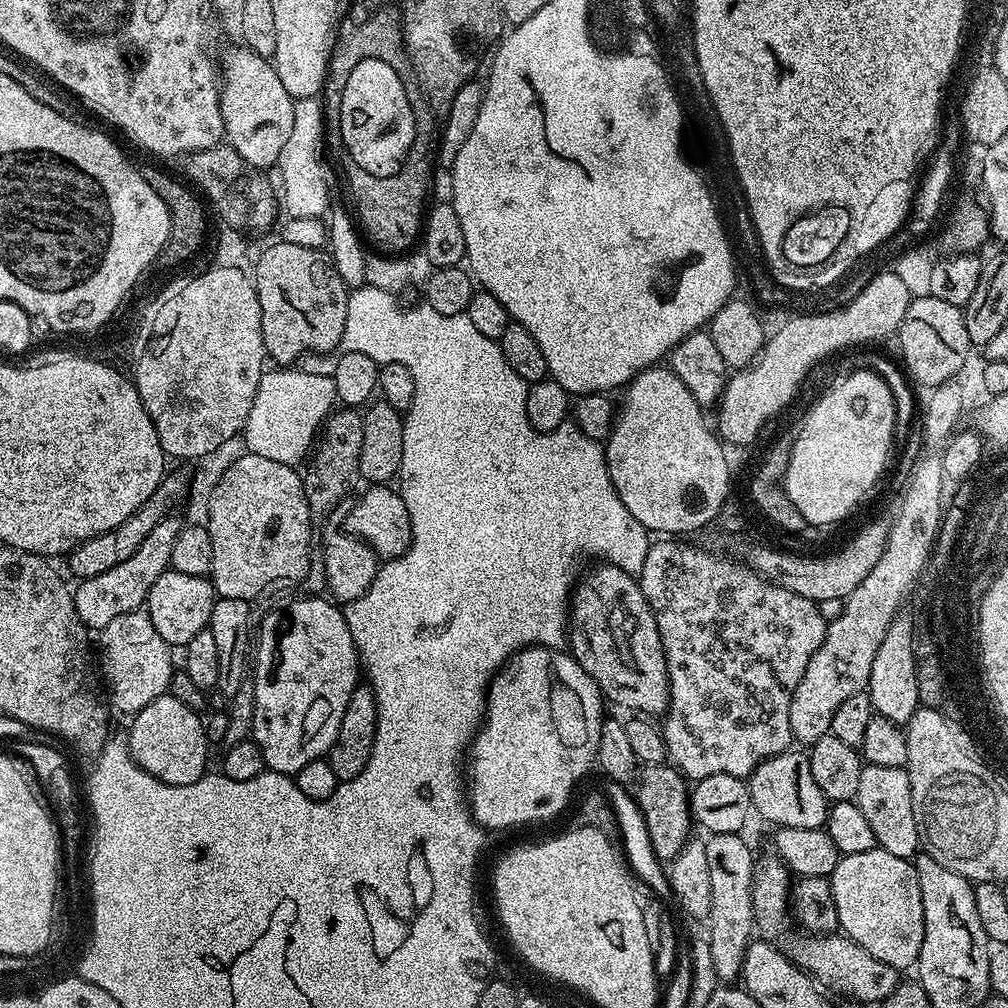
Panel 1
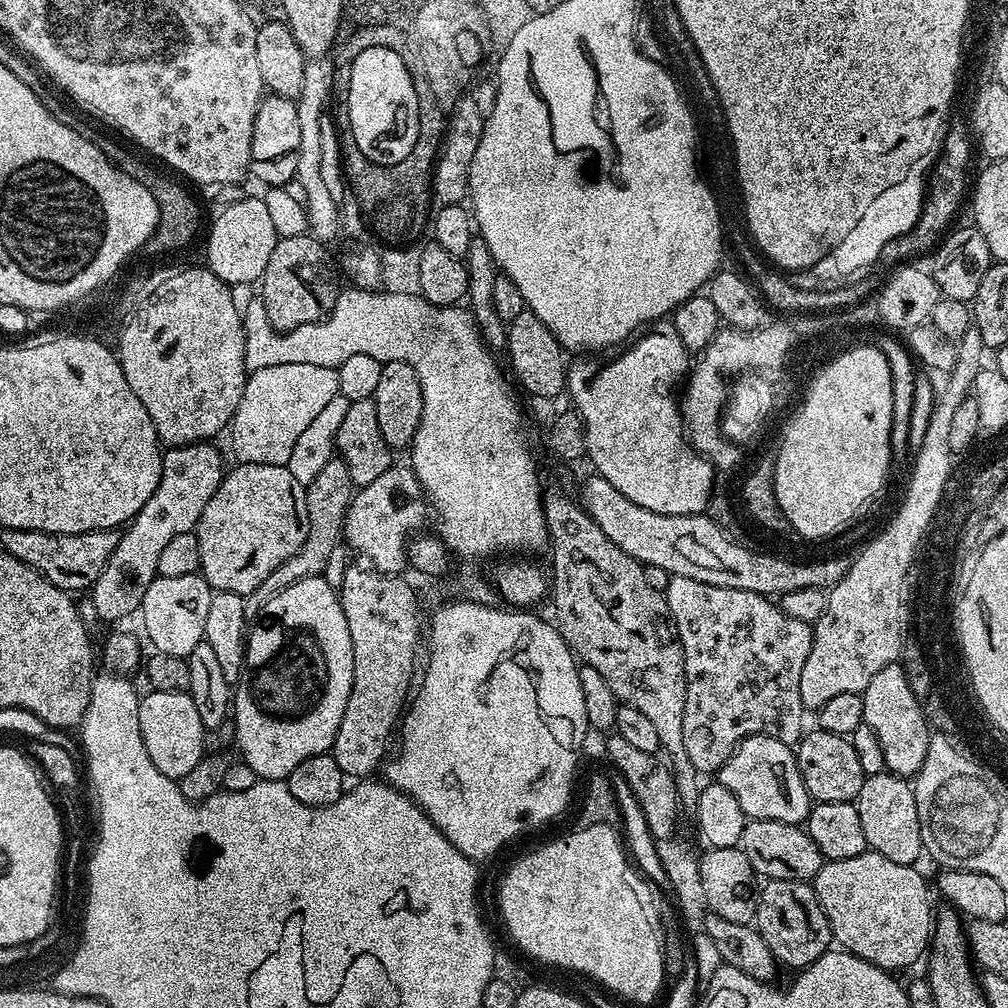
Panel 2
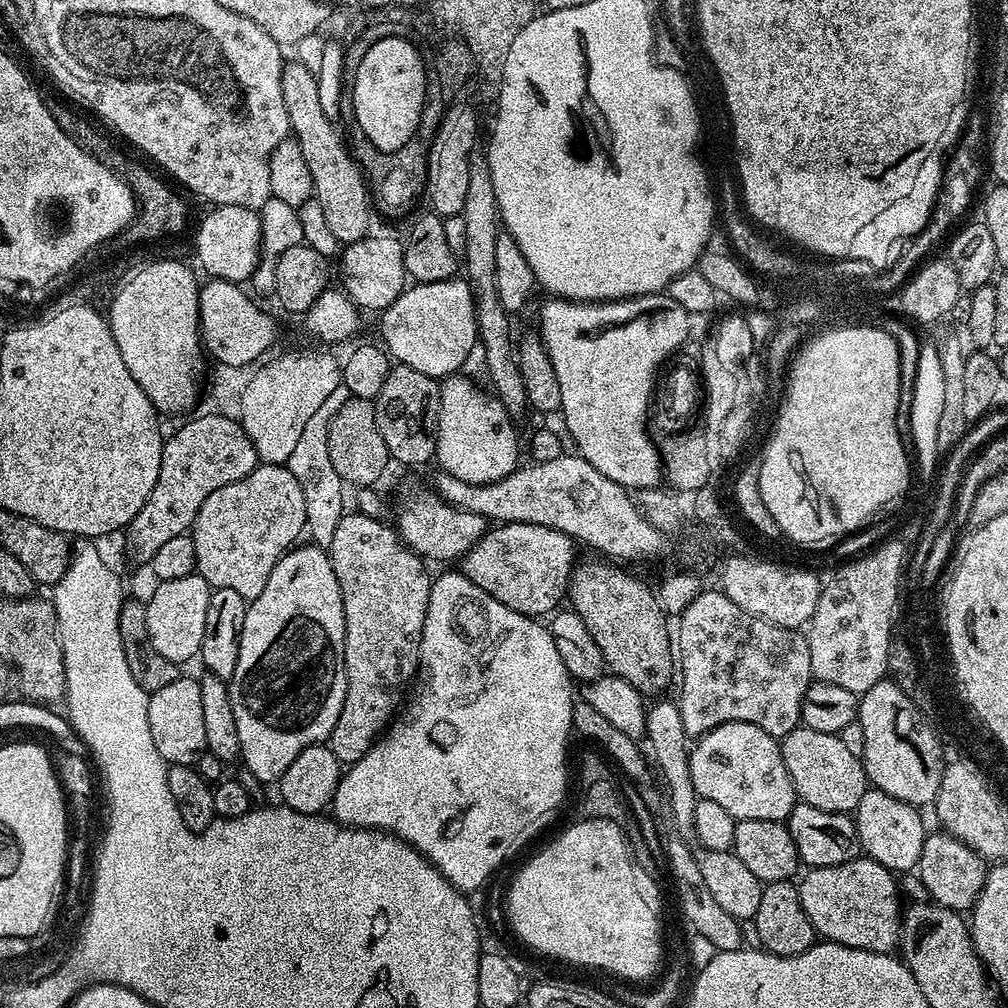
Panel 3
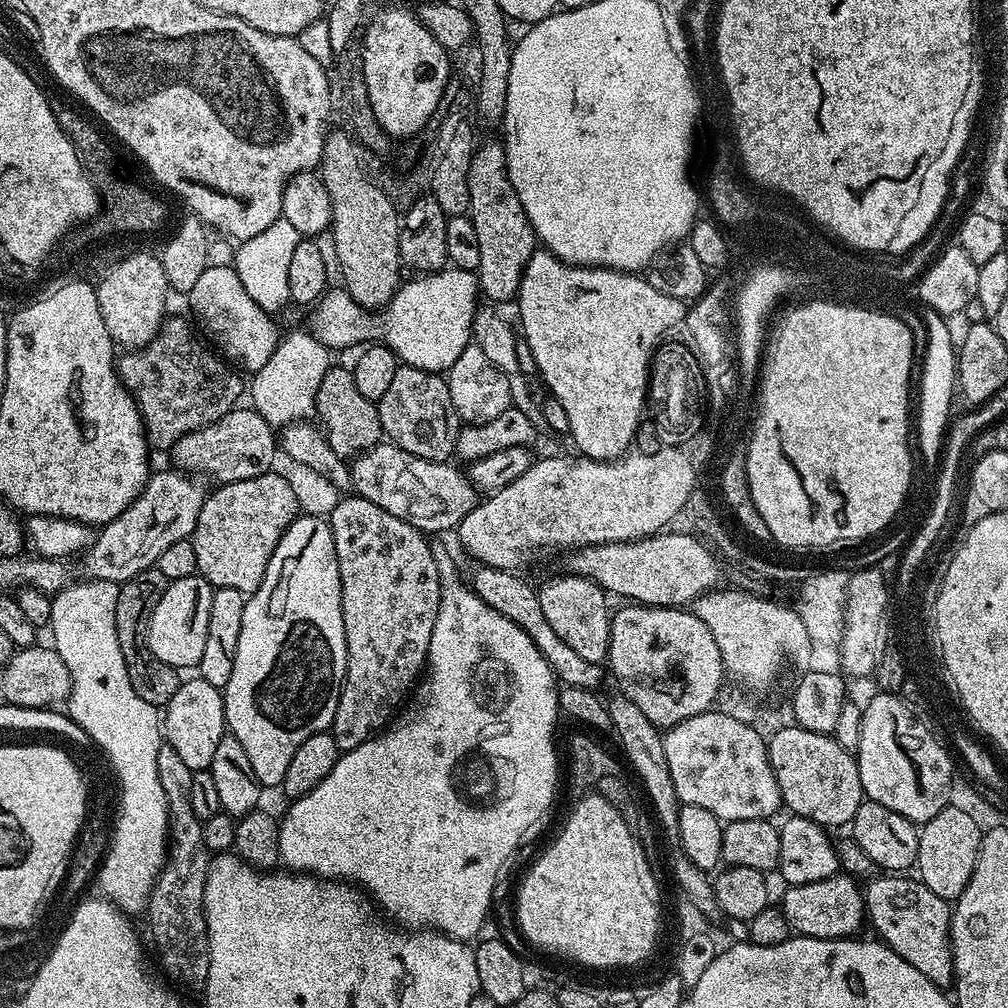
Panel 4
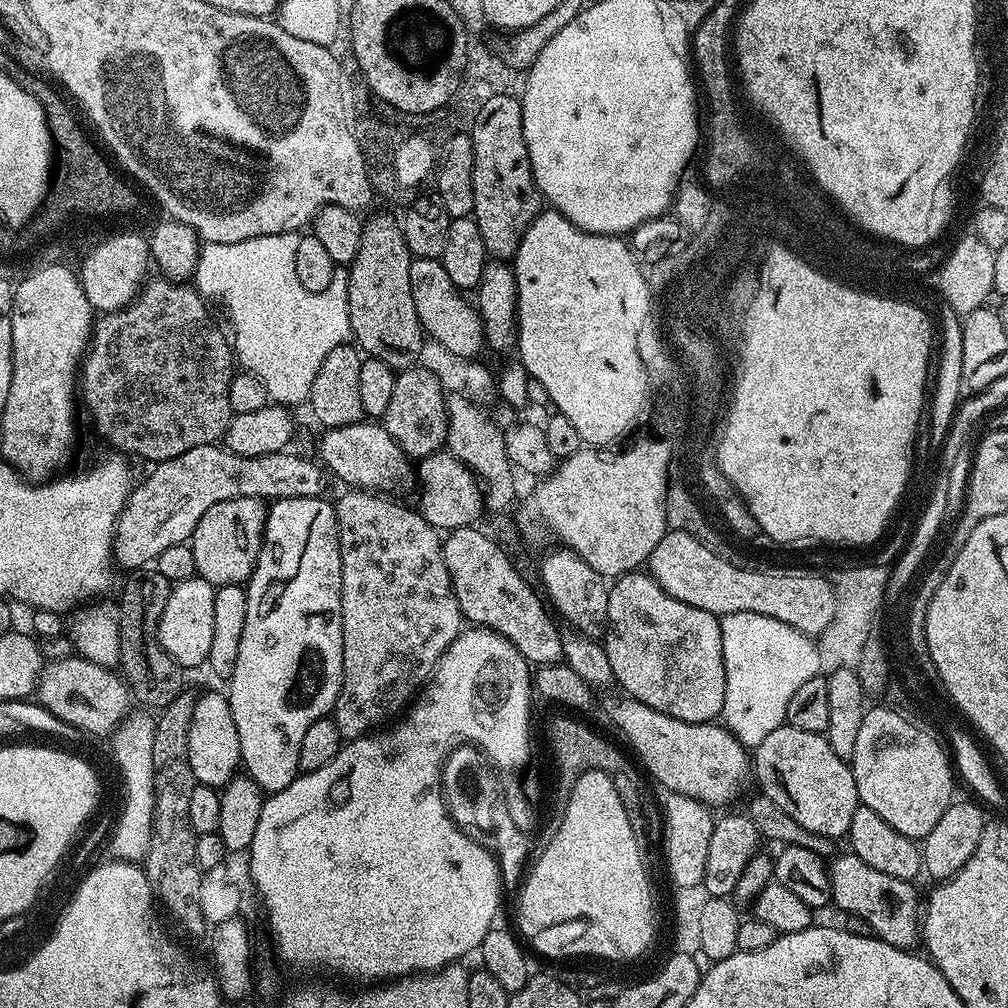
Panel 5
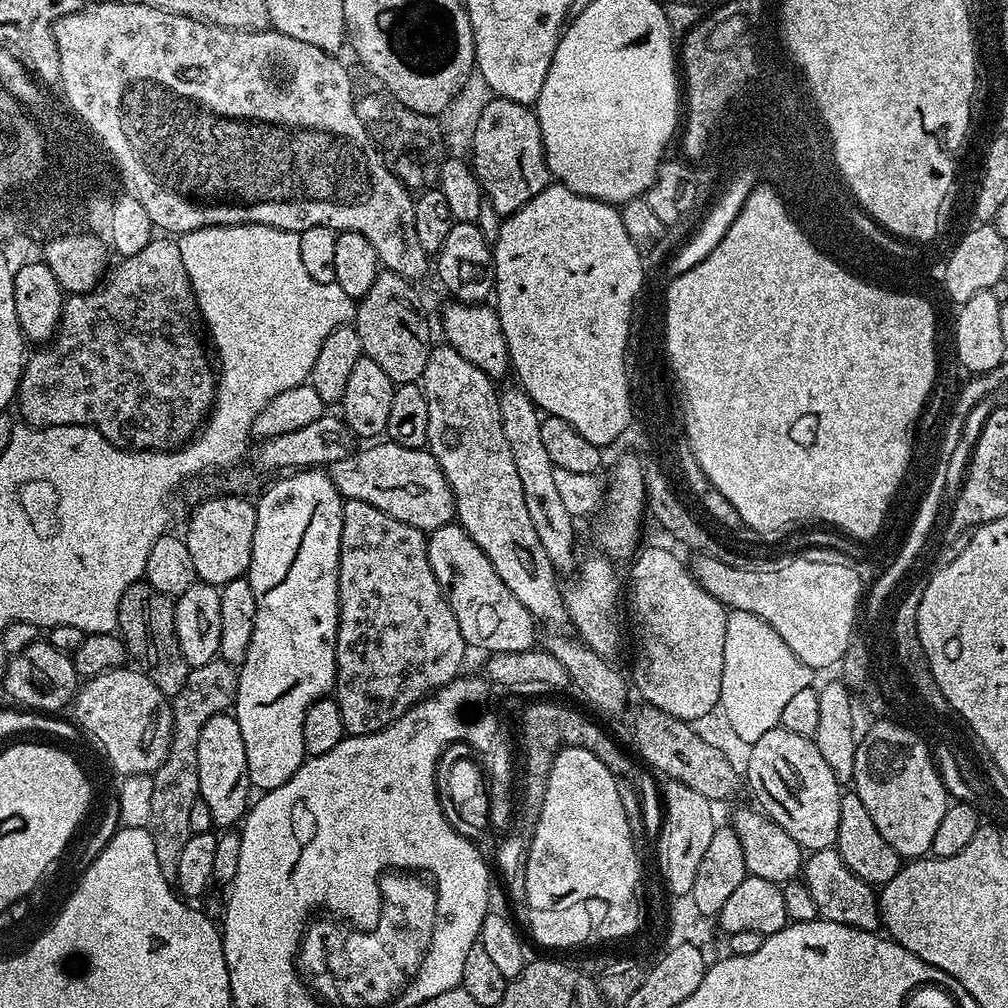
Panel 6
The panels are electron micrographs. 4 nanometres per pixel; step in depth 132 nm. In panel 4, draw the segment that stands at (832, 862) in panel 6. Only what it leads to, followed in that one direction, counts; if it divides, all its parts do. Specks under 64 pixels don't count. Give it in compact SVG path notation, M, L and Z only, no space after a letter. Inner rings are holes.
M876 874L863 885L864 909L869 925L876 927L875 935L883 943L894 950L914 970L919 970L930 978L938 987L947 989L953 983L952 975L952 909L953 905L947 900L938 898L934 890L930 890L919 878L908 877L908 874Z

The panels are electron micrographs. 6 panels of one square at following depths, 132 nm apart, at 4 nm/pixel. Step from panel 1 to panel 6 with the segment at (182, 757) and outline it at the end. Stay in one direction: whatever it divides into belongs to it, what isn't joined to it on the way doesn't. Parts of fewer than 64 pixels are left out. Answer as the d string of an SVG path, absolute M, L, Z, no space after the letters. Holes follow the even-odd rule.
M220 712L202 726L202 734L198 734L198 786L200 799L210 806L212 823L217 829L231 829L248 815L248 795L253 795L254 789L246 766L246 742L242 742L235 715Z

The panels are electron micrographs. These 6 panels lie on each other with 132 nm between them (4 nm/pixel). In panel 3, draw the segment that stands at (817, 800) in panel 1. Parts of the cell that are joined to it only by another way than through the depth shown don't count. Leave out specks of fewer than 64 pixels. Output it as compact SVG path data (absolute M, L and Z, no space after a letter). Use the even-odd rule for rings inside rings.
M726 722L704 736L699 737L691 745L690 778L694 778L694 790L697 797L710 802L719 802L735 820L778 820L787 821L792 808L798 802L794 782L790 778L790 770L786 770L786 762L782 762L780 740L766 734L762 726L754 726L750 722Z

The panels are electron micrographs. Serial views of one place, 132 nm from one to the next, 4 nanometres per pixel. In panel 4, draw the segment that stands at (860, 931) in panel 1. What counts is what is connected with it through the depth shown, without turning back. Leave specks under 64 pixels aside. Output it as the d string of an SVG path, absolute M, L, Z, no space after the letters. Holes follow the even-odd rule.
M837 874L822 882L794 884L783 890L784 897L778 901L778 907L793 933L810 938L843 940L855 937L859 933L856 931L865 927L864 893L861 885L847 874Z

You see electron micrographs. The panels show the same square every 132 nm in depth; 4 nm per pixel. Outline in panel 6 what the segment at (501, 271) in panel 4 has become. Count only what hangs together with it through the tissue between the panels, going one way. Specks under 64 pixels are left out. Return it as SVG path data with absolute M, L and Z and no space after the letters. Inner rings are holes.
M499 98L490 99L479 115L478 124L474 129L472 157L475 159L480 189L484 192L487 203L492 204L496 213L502 218L512 216L519 208L526 206L530 198L537 196L550 183L548 163L544 157L542 130L538 126L535 111L529 105Z

